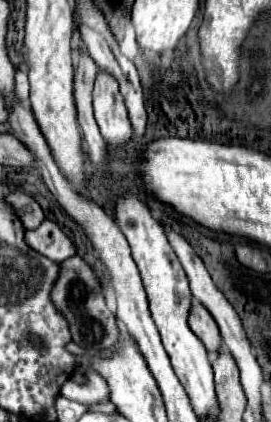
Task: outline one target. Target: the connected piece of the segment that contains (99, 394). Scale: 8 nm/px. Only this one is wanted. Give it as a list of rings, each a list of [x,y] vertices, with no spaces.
[[[86,371],[86,377],[90,381],[86,385],[78,385],[74,379],[68,379],[62,385],[62,395],[72,401],[80,401],[84,405],[94,405],[94,403],[106,401],[108,399],[106,381],[96,371]]]

